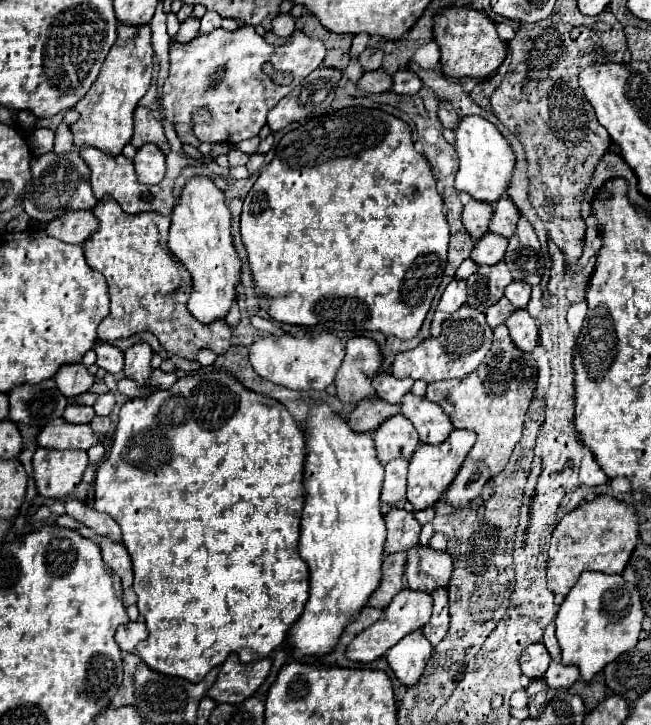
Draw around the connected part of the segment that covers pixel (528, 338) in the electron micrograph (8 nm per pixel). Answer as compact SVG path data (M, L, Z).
M516 310L508 320L506 326L510 330L512 342L522 348L524 352L532 352L538 344L538 326L536 320L526 310Z

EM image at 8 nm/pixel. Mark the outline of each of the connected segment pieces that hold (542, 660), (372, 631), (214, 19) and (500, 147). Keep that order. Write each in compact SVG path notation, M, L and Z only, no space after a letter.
M530 644L520 656L520 666L522 666L522 672L534 680L534 678L544 676L550 660L552 658L542 644Z
M404 588L402 592L398 592L394 596L394 600L390 602L390 606L382 612L384 616L372 624L370 628L366 628L364 632L360 632L346 648L346 658L352 660L352 662L374 662L378 658L384 656L384 652L388 648L392 648L398 640L402 640L406 634L414 632L414 630L420 630L428 624L430 616L432 616L432 596L426 594L426 592L414 592L410 588Z
M206 12L204 18L200 20L200 34L208 34L208 32L220 28L220 22L222 22L222 18L216 12Z
M480 116L462 118L454 134L456 134L456 152L460 158L460 170L456 174L456 190L470 194L474 200L496 204L502 196L506 196L506 190L510 188L516 166L514 150L496 130L496 126Z

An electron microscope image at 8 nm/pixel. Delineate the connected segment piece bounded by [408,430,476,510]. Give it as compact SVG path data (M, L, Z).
M454 430L444 444L418 446L408 466L408 502L414 506L414 510L432 508L442 498L444 490L452 484L454 476L460 472L466 454L474 446L474 440L476 440L476 434L472 430Z

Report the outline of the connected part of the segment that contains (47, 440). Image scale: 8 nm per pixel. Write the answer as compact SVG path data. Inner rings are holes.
M62 418L52 420L40 434L38 444L42 448L54 450L88 450L90 446L100 442L100 434L96 434L88 424L68 424Z

